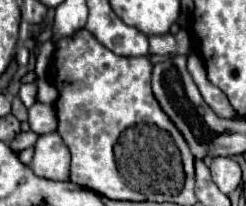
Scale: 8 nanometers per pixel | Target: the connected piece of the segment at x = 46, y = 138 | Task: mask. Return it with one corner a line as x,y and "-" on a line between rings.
56,132
42,134
34,144
32,170
50,180
68,180
70,152

